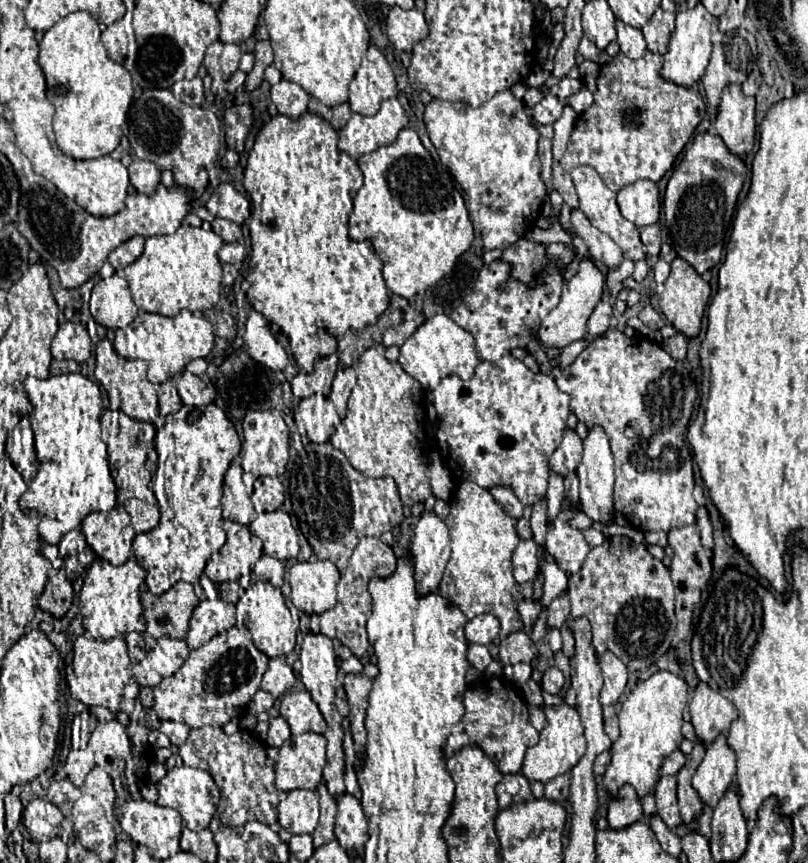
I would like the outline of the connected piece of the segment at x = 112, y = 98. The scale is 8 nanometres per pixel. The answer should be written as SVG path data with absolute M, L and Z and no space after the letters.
M73 12L45 32L37 64L45 74L47 98L55 106L53 132L63 154L75 160L107 156L119 146L134 97L129 72L113 62L99 40L99 22L87 12Z

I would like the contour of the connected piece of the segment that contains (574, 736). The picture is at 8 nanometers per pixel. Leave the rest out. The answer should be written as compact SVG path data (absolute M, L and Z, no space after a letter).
M561 702L559 706L543 706L543 712L547 716L547 724L539 732L539 742L527 750L521 772L527 780L537 780L545 784L551 778L569 772L581 760L581 756L585 754L585 738L579 712L575 706Z

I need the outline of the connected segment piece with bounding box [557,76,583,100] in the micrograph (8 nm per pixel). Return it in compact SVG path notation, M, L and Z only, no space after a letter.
M563 78L561 82L559 82L559 92L557 92L557 96L561 98L561 100L565 100L565 98L569 98L571 94L575 94L577 90L581 90L581 80L573 80L573 78Z

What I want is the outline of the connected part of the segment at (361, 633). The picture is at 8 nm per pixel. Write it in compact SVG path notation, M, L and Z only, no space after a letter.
M361 538L353 550L349 566L337 584L337 604L335 608L321 614L321 634L327 638L337 638L343 646L347 646L353 656L367 658L371 654L371 644L367 640L365 622L371 616L371 594L367 584L371 578L389 578L395 572L397 558L393 556L391 546L383 544L379 538Z

